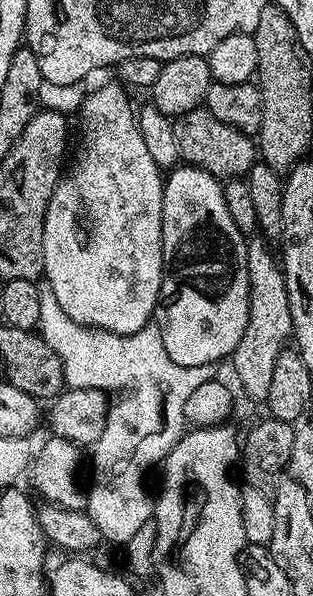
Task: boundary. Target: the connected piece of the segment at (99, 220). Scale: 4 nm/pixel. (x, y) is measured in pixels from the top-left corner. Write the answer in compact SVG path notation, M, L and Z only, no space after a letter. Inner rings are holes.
M79 132L79 141L75 146L75 154L77 150L77 159L72 159L71 165L62 173L59 184L55 188L55 192L49 201L47 208L47 216L45 217L45 224L43 226L43 264L45 265L45 273L43 275L44 281L51 284L51 288L56 290L59 294L59 304L63 304L63 308L78 322L85 323L86 326L92 326L94 330L103 330L106 334L127 334L132 335L139 332L144 326L150 325L152 316L154 317L155 311L159 306L159 299L161 296L161 282L165 279L165 261L163 260L163 192L165 187L163 185L163 170L155 164L155 160L151 160L151 152L147 152L147 144L140 134L138 138L87 138L87 132Z

